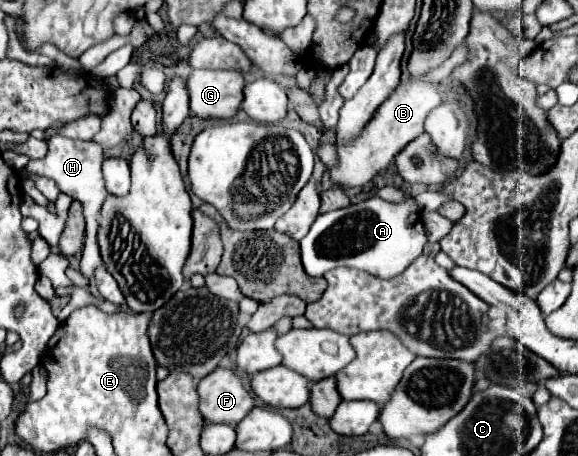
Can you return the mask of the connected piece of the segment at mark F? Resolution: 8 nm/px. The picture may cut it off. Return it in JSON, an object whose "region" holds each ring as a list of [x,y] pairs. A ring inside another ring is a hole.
{"region":[[[214,369],[198,383],[200,411],[208,423],[238,425],[252,409],[254,397],[244,389],[242,379],[232,369]]]}

